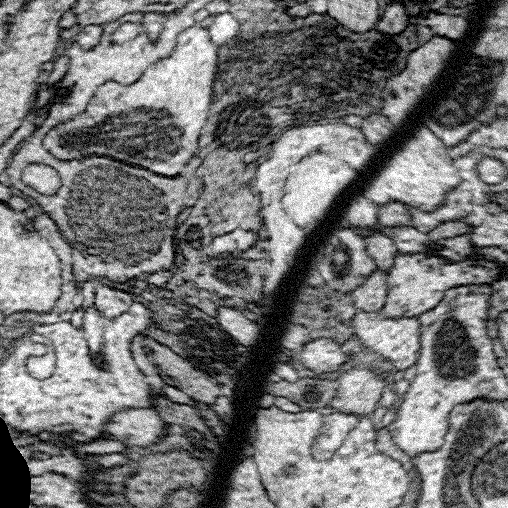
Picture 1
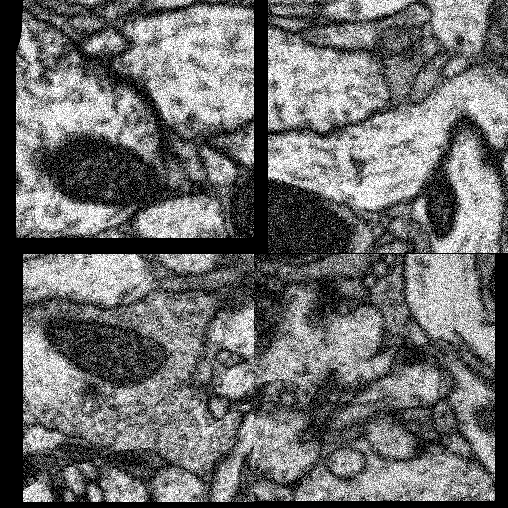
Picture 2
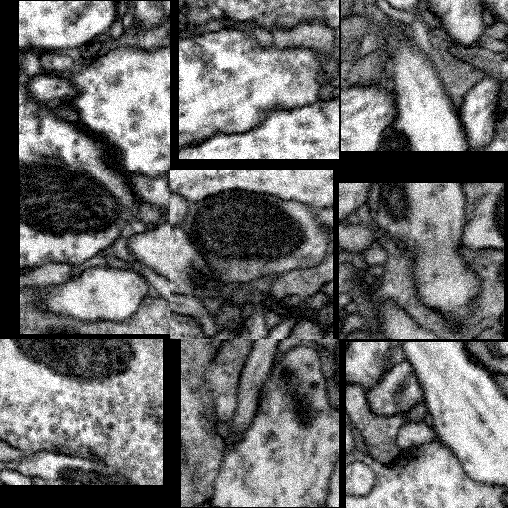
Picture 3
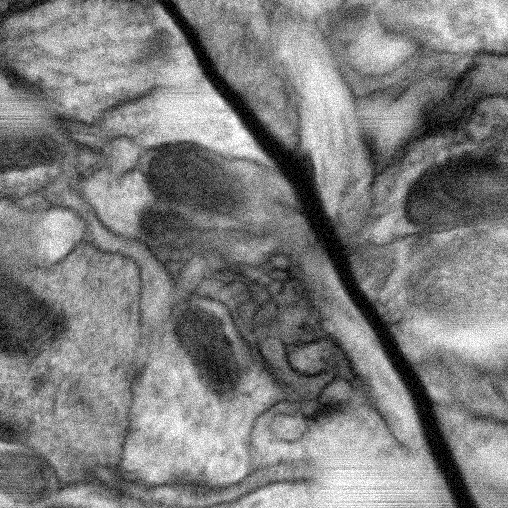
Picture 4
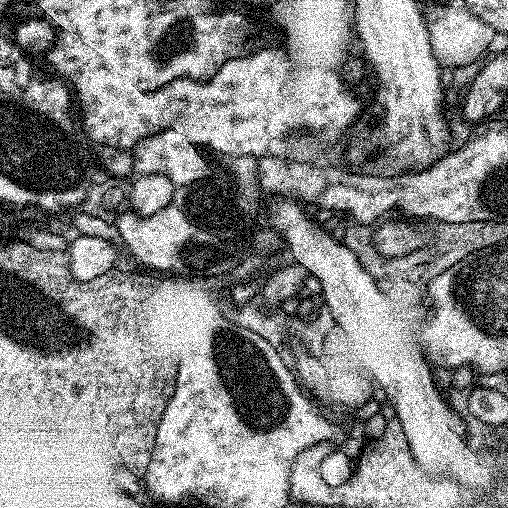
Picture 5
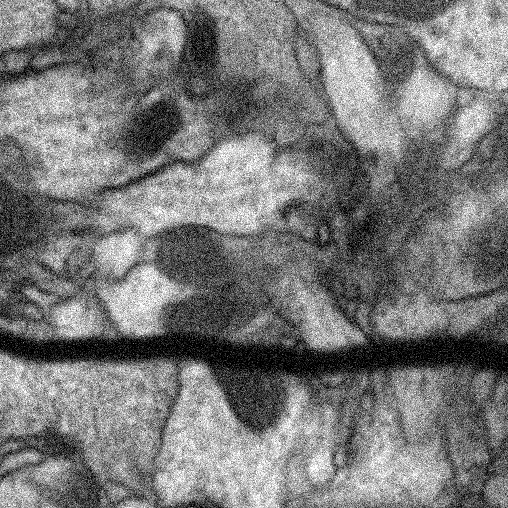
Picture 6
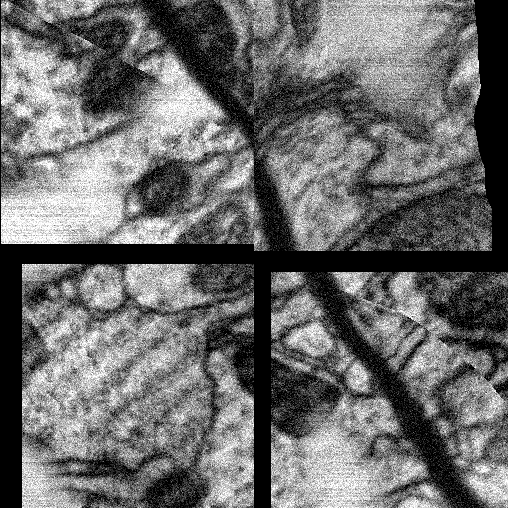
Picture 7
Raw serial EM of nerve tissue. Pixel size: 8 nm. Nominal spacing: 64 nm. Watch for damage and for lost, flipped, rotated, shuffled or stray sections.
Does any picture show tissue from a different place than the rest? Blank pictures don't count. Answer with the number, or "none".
1

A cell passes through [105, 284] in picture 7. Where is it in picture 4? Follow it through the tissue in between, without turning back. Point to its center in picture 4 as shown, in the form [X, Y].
[57, 234]

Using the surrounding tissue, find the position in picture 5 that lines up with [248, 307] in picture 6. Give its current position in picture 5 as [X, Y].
[264, 252]

